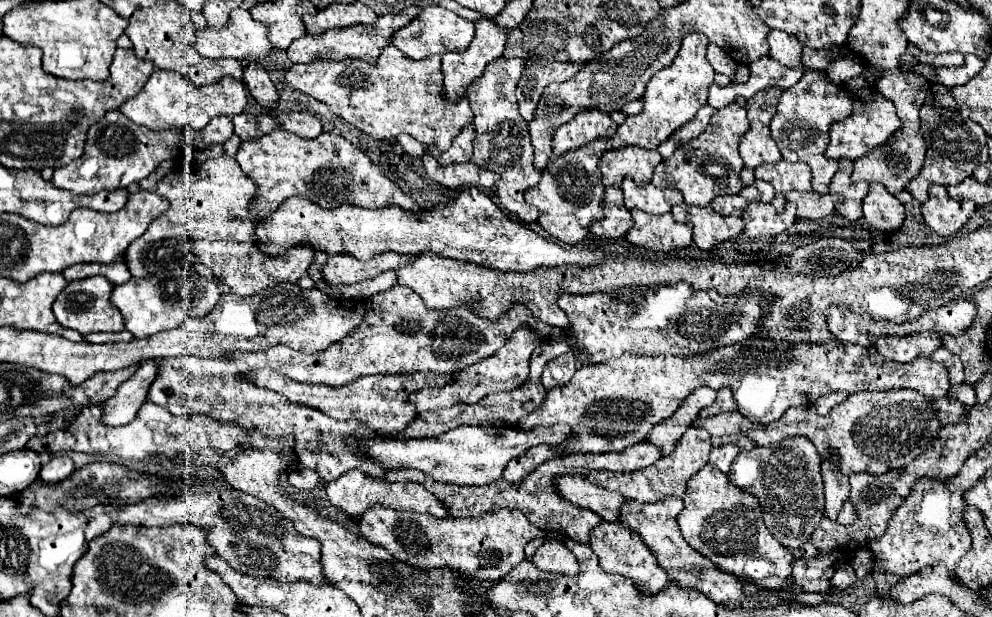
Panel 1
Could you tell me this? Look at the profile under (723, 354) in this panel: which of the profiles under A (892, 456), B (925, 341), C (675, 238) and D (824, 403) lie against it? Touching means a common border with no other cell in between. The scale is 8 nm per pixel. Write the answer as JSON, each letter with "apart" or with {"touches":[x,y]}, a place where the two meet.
{"A":{"touches":[890,389]},"B":{"touches":[895,360]},"C":"apart","D":{"touches":[829,393]}}

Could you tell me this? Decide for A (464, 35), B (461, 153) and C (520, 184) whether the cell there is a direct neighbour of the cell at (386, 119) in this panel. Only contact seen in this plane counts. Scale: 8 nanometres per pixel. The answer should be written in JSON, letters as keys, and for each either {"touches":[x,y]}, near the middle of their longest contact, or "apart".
{"A":{"touches":[412,57]},"B":{"touches":[451,142]},"C":{"touches":[470,108]}}

